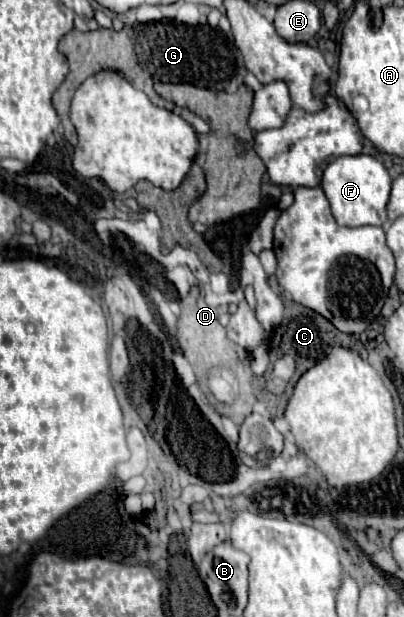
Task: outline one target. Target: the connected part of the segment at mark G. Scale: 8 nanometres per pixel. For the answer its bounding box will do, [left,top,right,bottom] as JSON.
[53,19,237,145]

